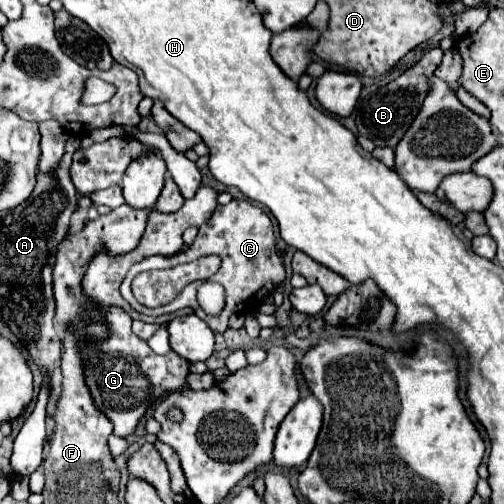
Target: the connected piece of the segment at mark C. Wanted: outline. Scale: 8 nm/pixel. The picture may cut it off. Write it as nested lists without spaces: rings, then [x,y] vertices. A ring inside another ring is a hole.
[[[232,199],[228,205],[218,205],[216,211],[212,213],[210,221],[204,223],[198,231],[198,237],[196,241],[184,249],[182,253],[176,253],[172,257],[148,257],[140,263],[136,263],[128,275],[124,277],[122,281],[122,297],[140,313],[144,315],[162,315],[162,313],[174,313],[182,307],[192,307],[194,313],[198,313],[200,319],[204,319],[208,323],[208,327],[212,331],[220,331],[224,333],[228,329],[228,317],[234,315],[234,313],[246,313],[254,307],[258,307],[264,297],[268,297],[280,283],[284,281],[284,265],[282,265],[282,259],[278,255],[278,251],[274,249],[274,231],[272,231],[272,221],[270,217],[258,207],[258,205],[252,205],[248,201],[238,201],[238,199]],[[206,255],[218,255],[222,259],[222,265],[218,269],[216,275],[212,275],[208,281],[216,281],[224,287],[226,291],[226,301],[228,305],[224,307],[224,311],[218,315],[218,317],[210,317],[206,315],[198,301],[196,301],[196,289],[200,283],[190,283],[172,303],[168,305],[162,305],[162,307],[146,307],[146,305],[140,305],[136,301],[136,297],[132,295],[132,279],[142,273],[142,271],[150,271],[150,269],[170,269],[170,267],[176,267],[176,265],[182,265],[182,263],[190,263],[198,257],[206,257]],[[246,303],[246,309],[240,309],[242,305]]]

